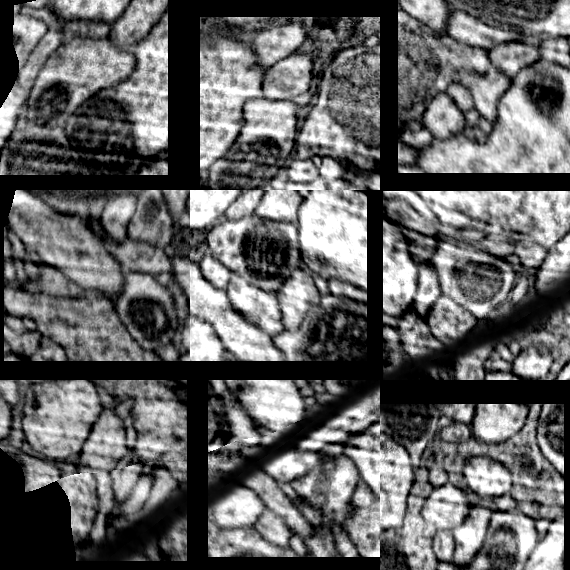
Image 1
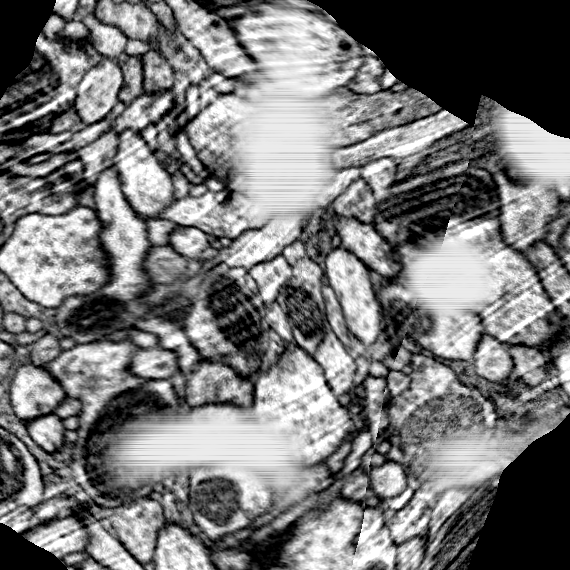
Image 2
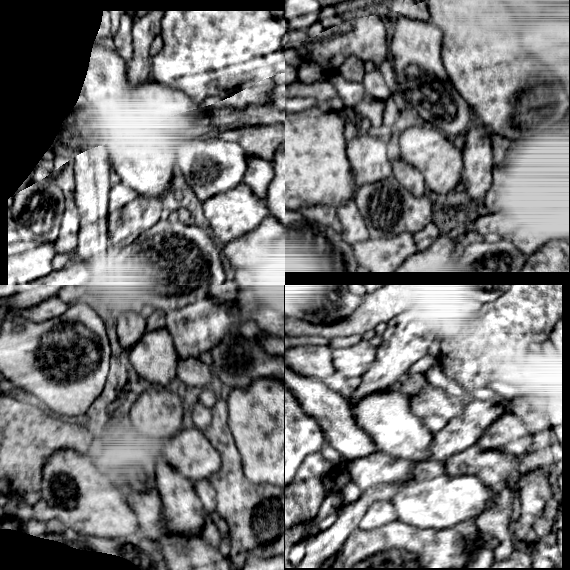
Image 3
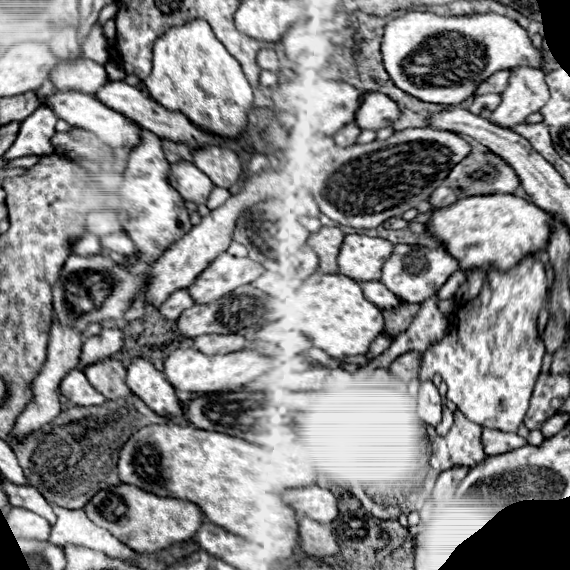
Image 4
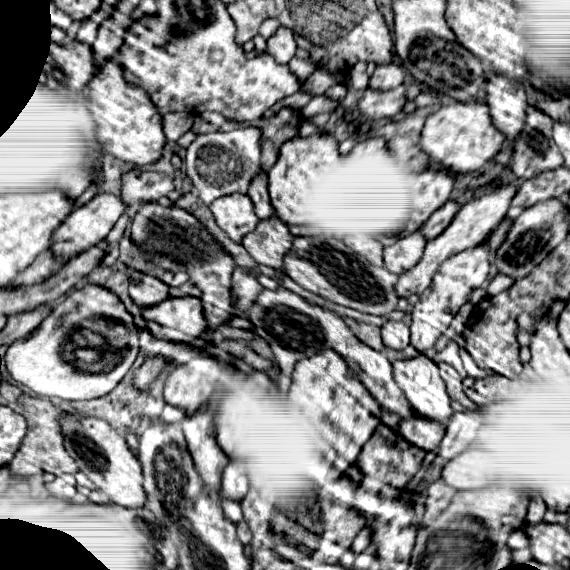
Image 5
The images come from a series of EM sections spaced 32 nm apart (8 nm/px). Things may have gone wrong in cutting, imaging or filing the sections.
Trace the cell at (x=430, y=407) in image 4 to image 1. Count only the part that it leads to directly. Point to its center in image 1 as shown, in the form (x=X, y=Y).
(x=445, y=117)

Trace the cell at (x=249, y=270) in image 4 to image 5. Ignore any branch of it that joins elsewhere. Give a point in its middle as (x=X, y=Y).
(x=397, y=257)

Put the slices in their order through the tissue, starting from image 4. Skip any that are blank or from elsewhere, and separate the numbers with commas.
4, 3, 2, 1, 5

